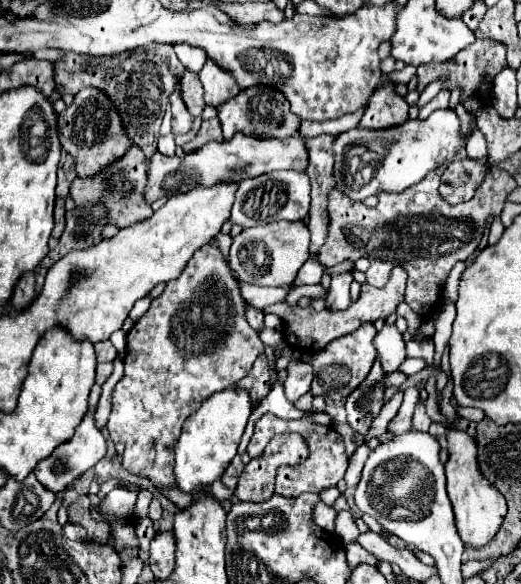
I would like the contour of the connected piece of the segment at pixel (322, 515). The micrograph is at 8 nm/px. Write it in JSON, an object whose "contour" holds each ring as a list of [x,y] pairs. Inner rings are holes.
{"contour":[[[319,502],[313,510],[315,524],[321,526],[323,530],[329,530],[329,532],[333,532],[333,528],[335,528],[335,516],[337,516],[337,512],[331,506],[327,506],[325,502]]]}

